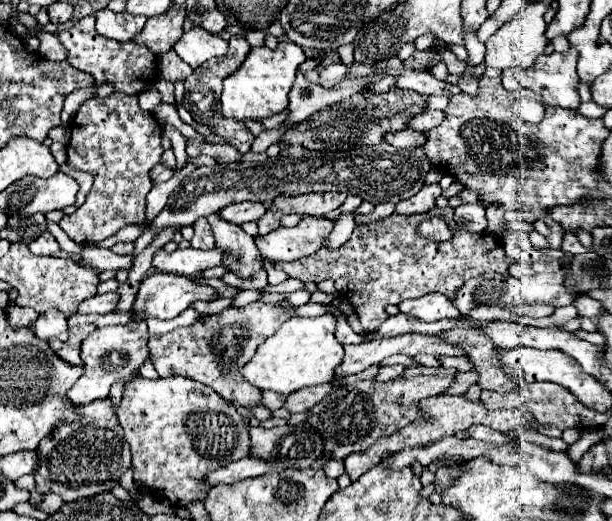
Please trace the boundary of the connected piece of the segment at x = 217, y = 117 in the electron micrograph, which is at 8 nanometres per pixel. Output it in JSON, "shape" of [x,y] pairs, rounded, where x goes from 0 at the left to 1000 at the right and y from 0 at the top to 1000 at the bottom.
{"shape":[[[381,69],[374,77],[374,100],[361,111],[345,111],[338,115],[335,123],[328,123],[325,131],[315,134],[312,146],[302,150],[302,180],[299,180],[299,207],[315,223],[315,230],[322,238],[335,238],[348,250],[351,261],[361,261],[368,265],[371,276],[384,280],[394,296],[404,296],[407,284],[410,284],[410,273],[413,273],[413,257],[407,253],[407,246],[400,238],[381,238],[381,230],[368,226],[361,219],[361,200],[358,200],[358,184],[361,184],[361,165],[364,165],[364,154],[384,138],[384,131],[391,131],[397,123],[397,115],[404,111],[410,88],[407,81],[397,73],[397,69]]]}

